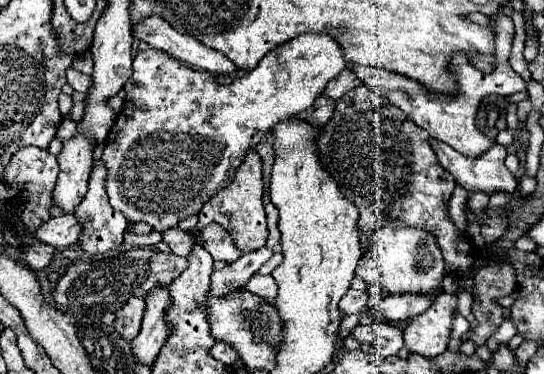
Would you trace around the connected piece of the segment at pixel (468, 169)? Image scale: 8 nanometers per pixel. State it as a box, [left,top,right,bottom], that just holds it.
[429,138,517,194]

